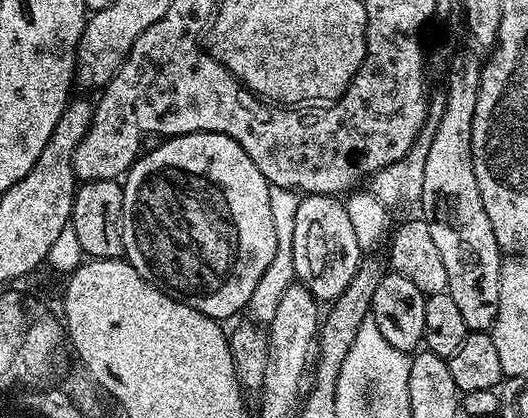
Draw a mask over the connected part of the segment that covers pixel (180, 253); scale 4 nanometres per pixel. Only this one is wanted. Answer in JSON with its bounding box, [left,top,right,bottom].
[123,133,275,319]

